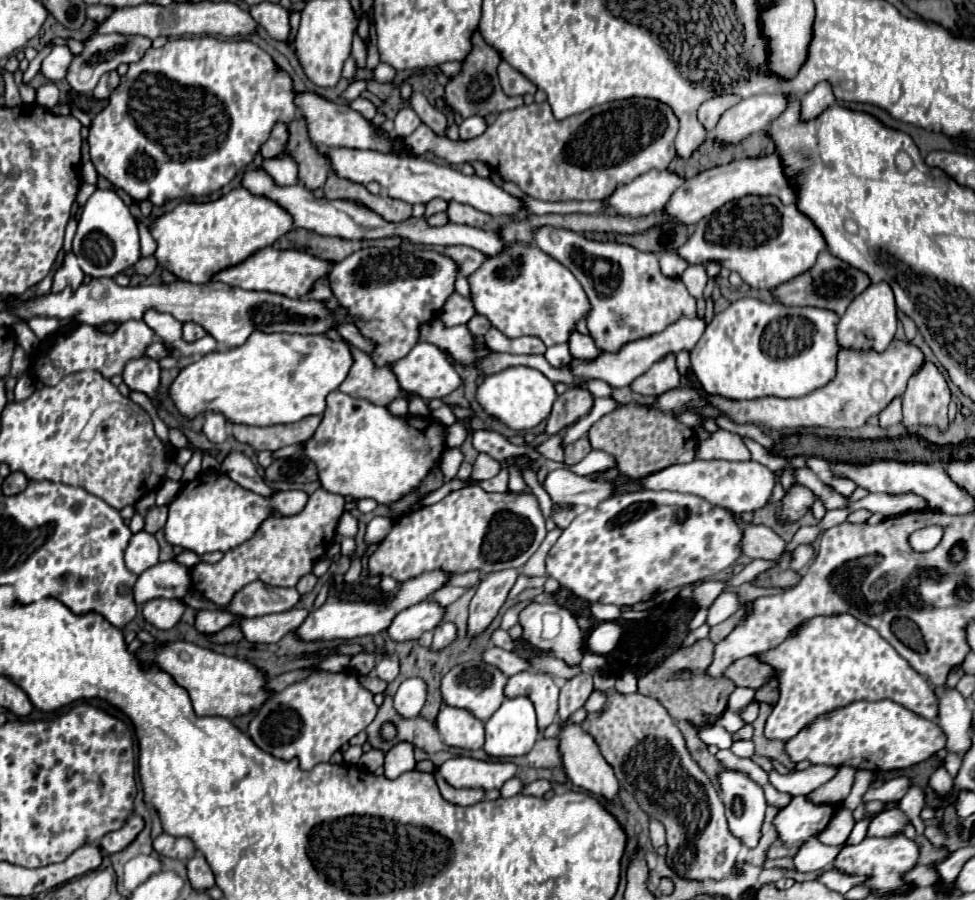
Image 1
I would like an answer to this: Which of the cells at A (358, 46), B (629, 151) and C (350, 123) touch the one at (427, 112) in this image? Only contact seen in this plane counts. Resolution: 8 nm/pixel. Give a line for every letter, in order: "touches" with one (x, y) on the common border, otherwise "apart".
A: apart
B: touches (432, 130)
C: apart

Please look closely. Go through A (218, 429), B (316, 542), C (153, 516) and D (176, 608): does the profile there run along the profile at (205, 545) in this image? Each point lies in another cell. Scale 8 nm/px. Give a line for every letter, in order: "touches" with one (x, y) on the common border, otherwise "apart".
A: apart
B: touches (267, 520)
C: touches (166, 517)
D: apart

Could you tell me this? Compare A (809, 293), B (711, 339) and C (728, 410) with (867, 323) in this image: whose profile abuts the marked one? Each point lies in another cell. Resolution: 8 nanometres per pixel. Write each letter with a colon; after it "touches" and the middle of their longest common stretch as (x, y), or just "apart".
A: touches (854, 298)
B: touches (835, 334)
C: touches (868, 350)

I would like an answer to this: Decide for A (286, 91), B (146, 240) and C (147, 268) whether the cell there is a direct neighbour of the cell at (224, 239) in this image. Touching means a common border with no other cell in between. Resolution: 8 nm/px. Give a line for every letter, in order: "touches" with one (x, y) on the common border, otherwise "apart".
A: touches (192, 198)
B: touches (154, 241)
C: touches (155, 261)

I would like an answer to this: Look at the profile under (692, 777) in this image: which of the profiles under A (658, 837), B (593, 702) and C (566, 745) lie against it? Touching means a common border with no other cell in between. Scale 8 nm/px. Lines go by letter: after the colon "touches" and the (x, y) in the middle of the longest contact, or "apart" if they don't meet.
A: touches (663, 827)
B: touches (602, 707)
C: touches (602, 754)

